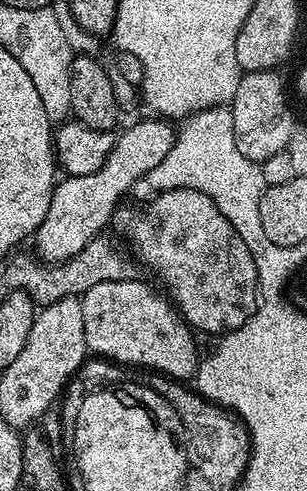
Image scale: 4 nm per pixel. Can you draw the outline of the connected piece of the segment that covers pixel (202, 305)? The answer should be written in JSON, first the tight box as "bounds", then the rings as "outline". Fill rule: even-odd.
{"bounds":[121,188,260,332],"outline":[[[172,188],[159,190],[154,196],[155,199],[144,204],[139,211],[121,212],[122,231],[126,234],[129,250],[143,268],[151,267],[166,282],[171,295],[178,301],[177,310],[195,332],[237,331],[254,314],[260,299],[253,253],[244,241],[240,241],[240,233],[236,233],[224,213],[204,193],[194,188]]]}

